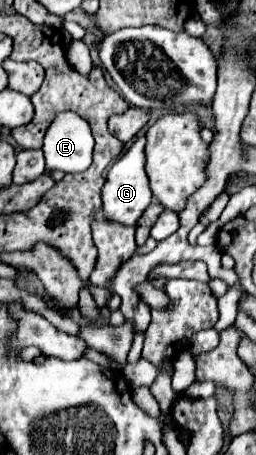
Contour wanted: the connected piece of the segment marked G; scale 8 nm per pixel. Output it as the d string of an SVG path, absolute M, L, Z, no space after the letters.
M139 137L109 169L105 185L103 185L103 219L119 225L133 227L143 211L151 205L151 189L145 175L145 137Z

